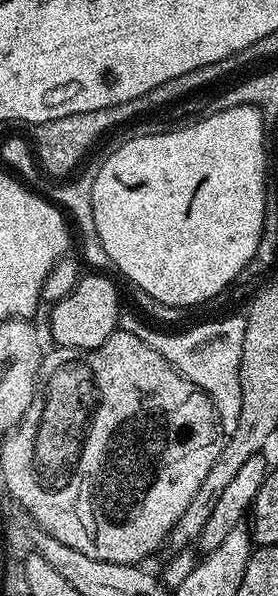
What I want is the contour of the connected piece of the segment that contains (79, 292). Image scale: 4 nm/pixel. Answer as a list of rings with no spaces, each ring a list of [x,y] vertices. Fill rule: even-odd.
[[[92,271],[89,277],[88,274],[81,276],[80,281],[74,287],[74,291],[70,291],[70,295],[66,295],[66,299],[62,299],[58,304],[51,306],[50,313],[52,313],[52,318],[48,321],[48,329],[52,332],[53,339],[56,340],[55,344],[61,349],[93,349],[94,347],[102,347],[102,343],[106,343],[106,339],[110,339],[110,335],[117,332],[122,312],[122,306],[120,306],[120,293],[116,290],[116,285],[110,278],[99,277],[99,275],[94,272],[96,271]]]

